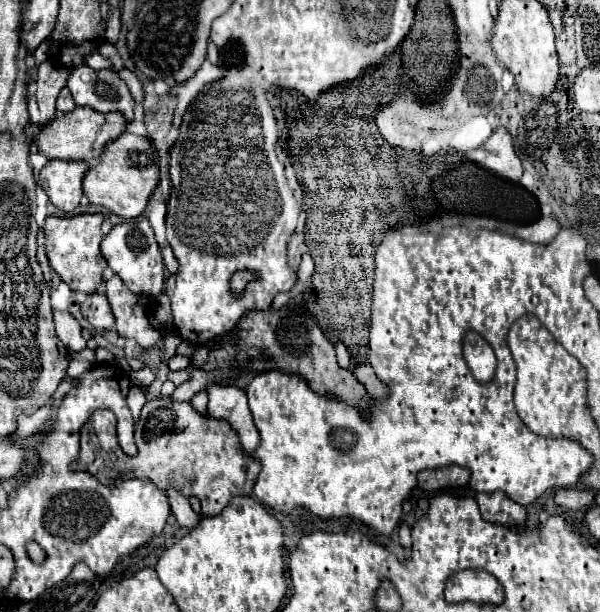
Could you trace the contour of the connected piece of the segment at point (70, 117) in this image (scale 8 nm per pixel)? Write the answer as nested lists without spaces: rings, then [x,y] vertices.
[[[74,107],[74,111],[68,111],[64,115],[54,117],[46,125],[38,127],[32,145],[38,147],[42,155],[48,159],[66,159],[66,161],[86,161],[96,163],[104,145],[112,139],[116,139],[124,131],[126,119],[120,113],[102,115],[100,111],[94,111],[92,107]]]

